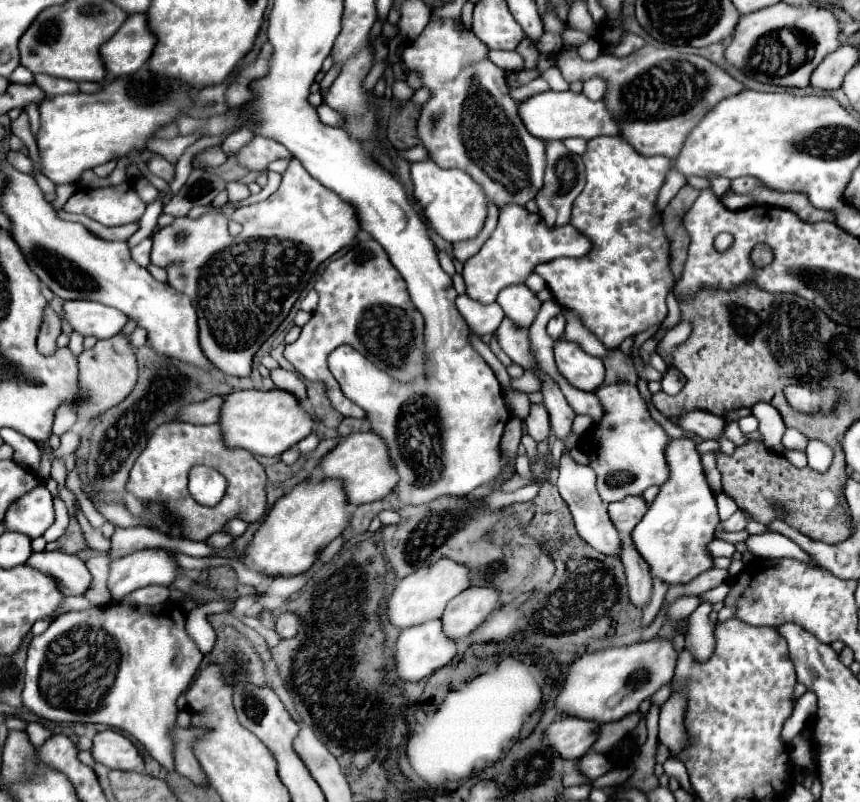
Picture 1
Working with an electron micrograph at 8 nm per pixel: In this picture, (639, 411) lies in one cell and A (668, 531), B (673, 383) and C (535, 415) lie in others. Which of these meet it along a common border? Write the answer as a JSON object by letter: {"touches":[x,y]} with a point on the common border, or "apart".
{"A":{"touches":[666,463]},"B":"apart","C":"apart"}

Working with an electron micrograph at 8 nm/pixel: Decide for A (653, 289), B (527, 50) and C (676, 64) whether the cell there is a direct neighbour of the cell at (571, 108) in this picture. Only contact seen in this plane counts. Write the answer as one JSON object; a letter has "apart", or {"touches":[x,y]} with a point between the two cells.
{"A":{"touches":[603,135]},"B":"apart","C":{"touches":[612,115]}}

